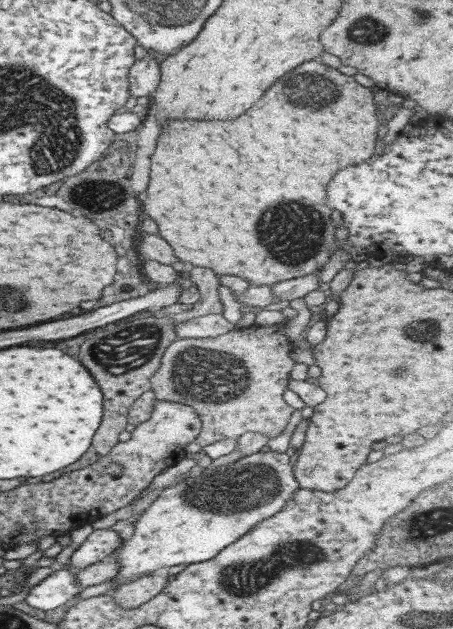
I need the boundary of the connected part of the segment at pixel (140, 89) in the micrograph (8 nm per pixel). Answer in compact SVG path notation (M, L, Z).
M154 54L153 57L134 59L127 74L129 94L134 97L150 97L156 90L159 76L159 64Z

